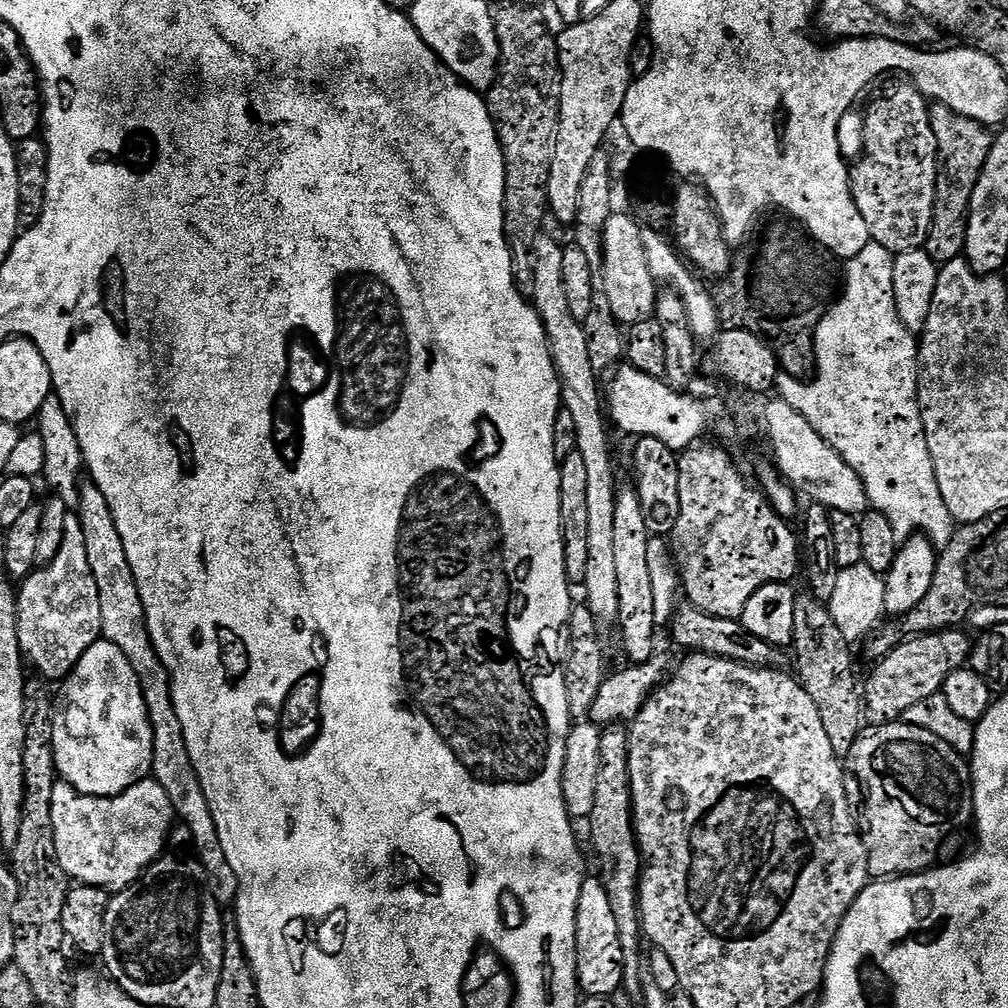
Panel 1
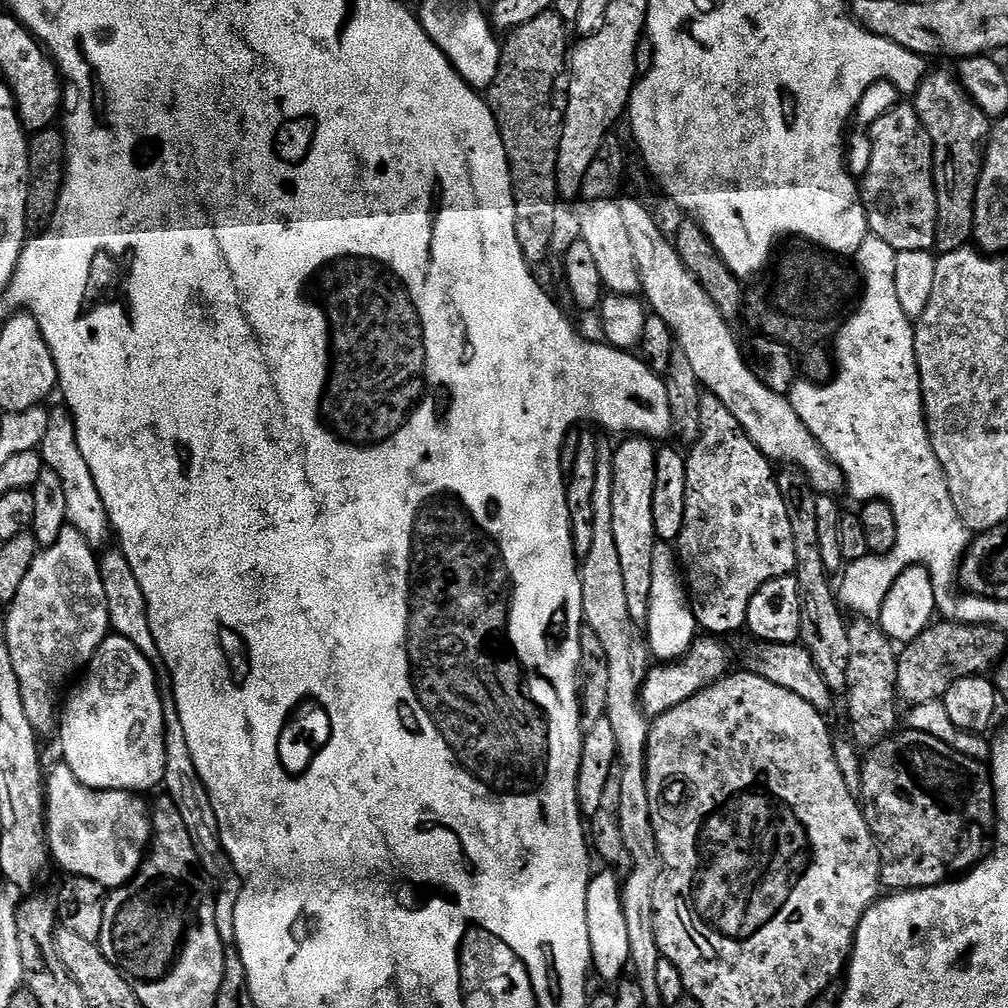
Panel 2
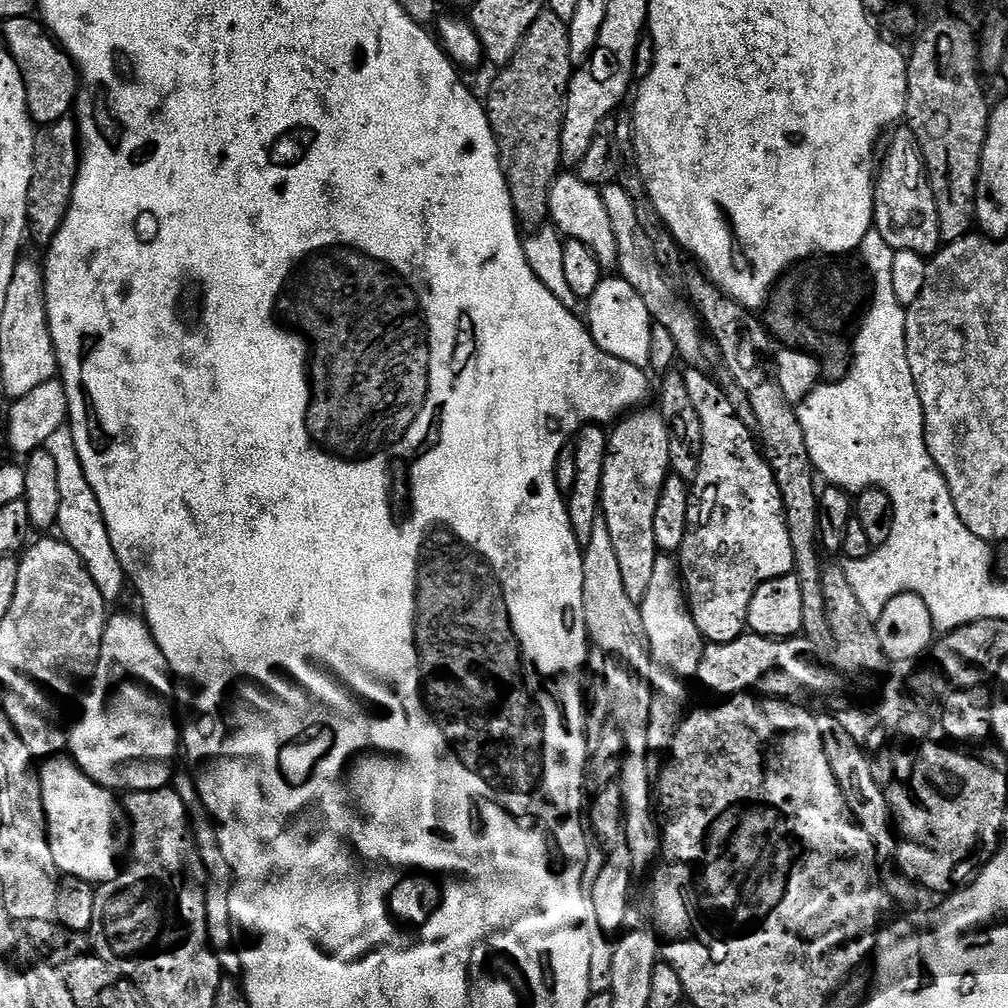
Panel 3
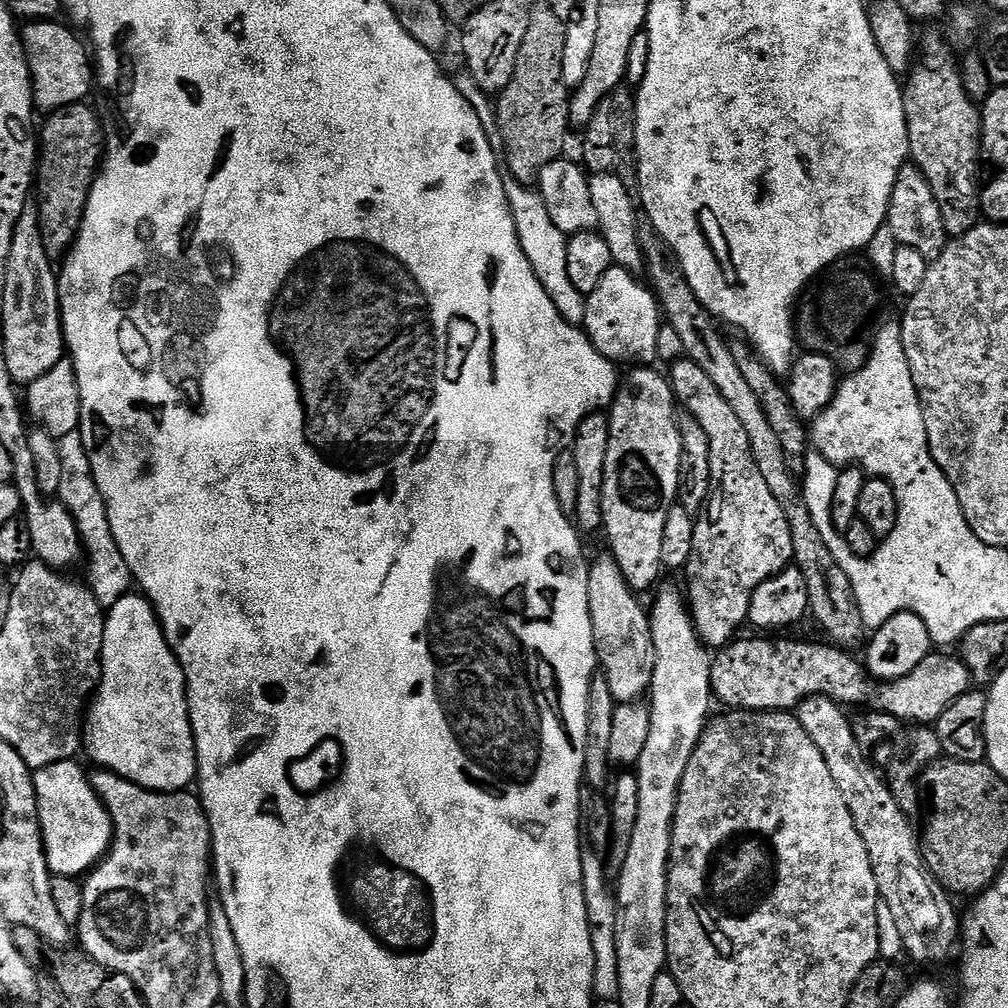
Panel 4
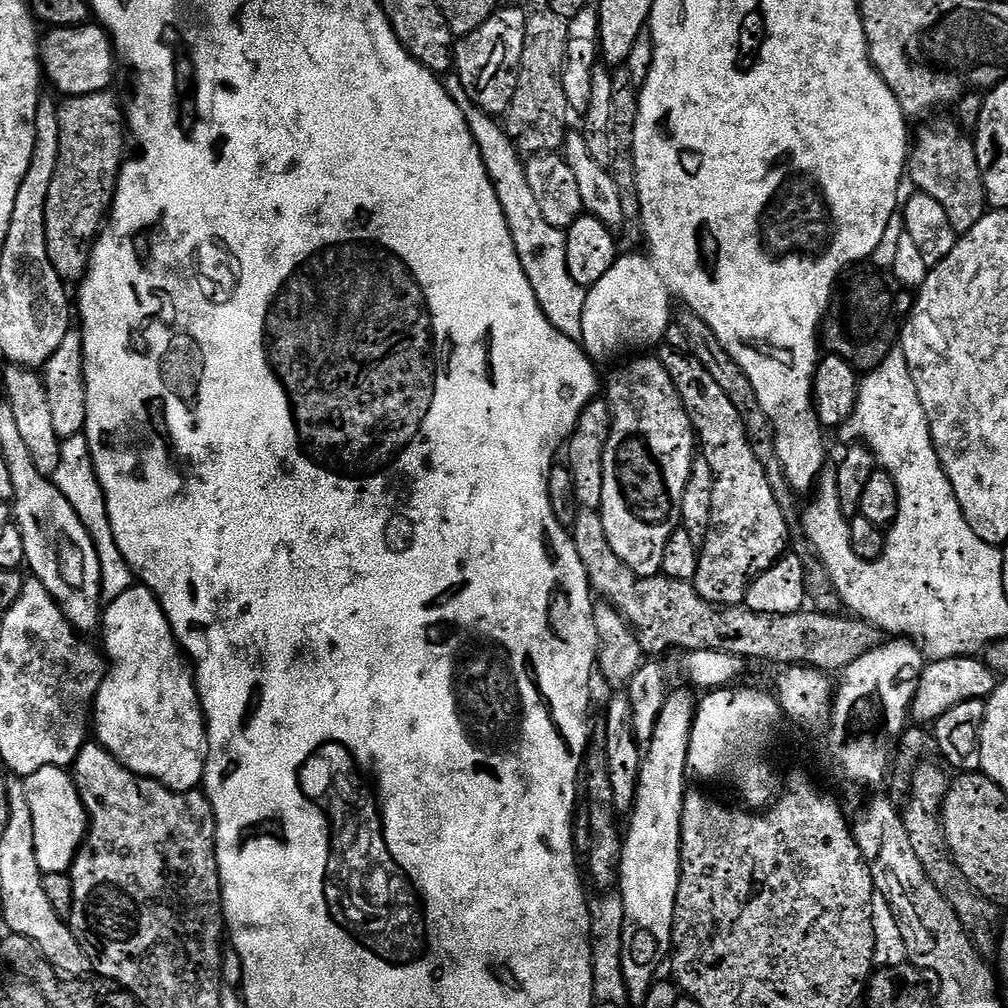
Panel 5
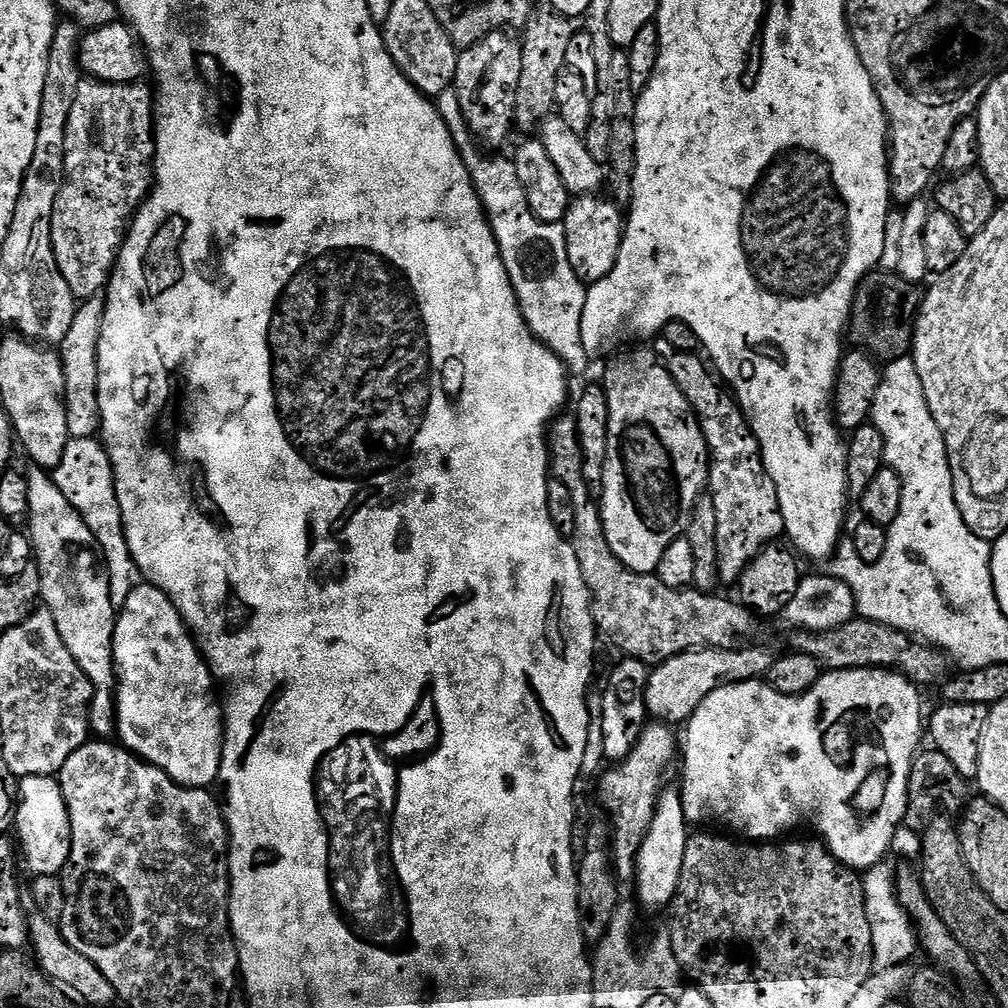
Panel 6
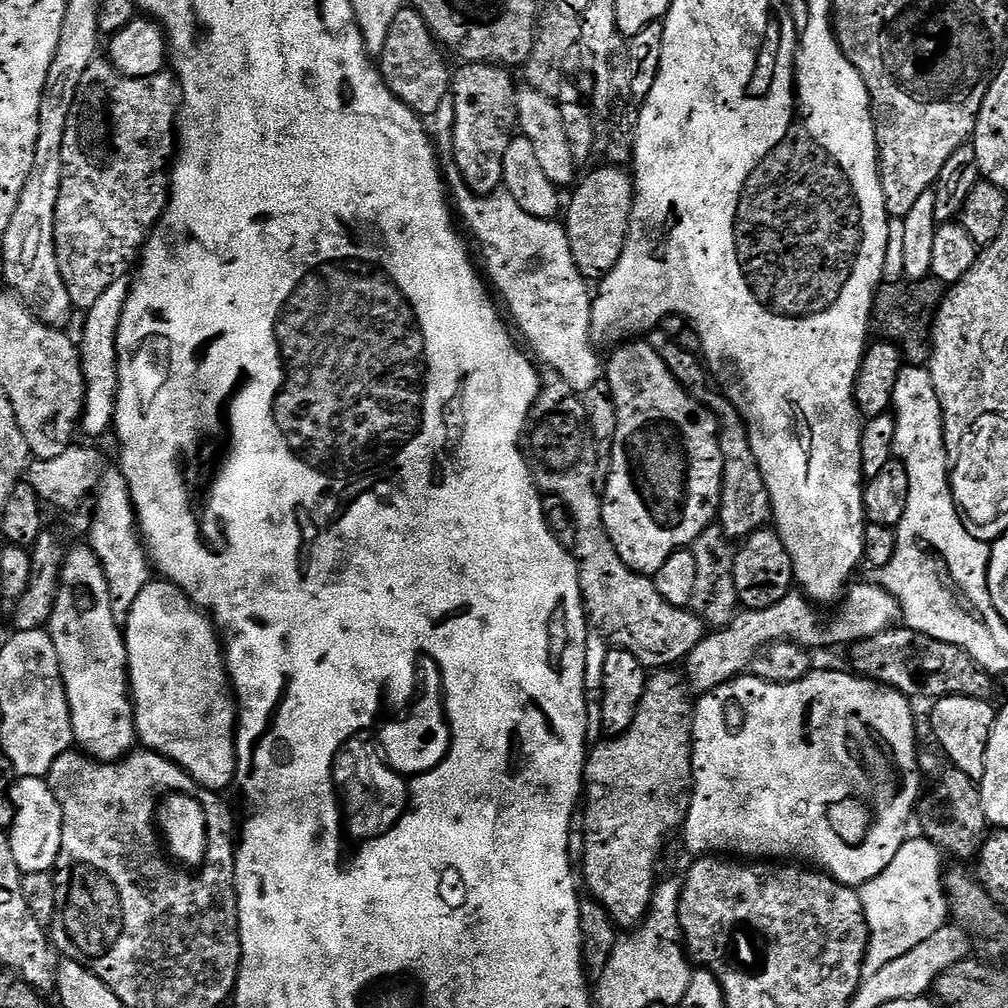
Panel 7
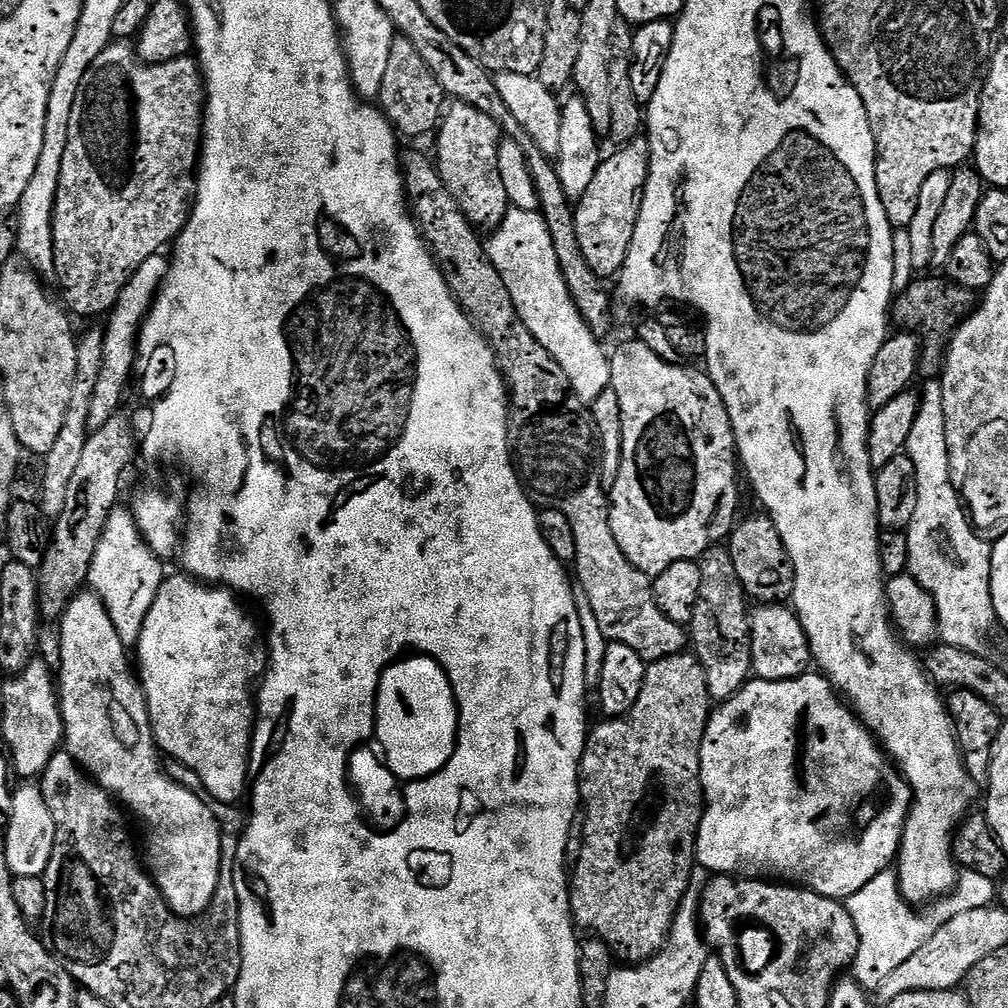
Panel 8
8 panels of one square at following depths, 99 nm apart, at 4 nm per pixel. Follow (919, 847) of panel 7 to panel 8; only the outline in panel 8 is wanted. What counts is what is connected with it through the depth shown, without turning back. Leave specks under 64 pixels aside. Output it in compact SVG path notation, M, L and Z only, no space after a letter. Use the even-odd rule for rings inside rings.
M888 868L884 869L872 878L866 886L862 886L858 893L848 896L844 904L847 912L854 919L855 930L858 931L859 938L858 954L855 955L855 962L852 967L853 979L865 991L874 992L886 980L891 971L898 970L899 966L902 966L915 951L920 950L933 937L933 934L955 915L964 914L969 910L991 907L997 901L997 898L998 886L994 880L985 878L982 874L973 871L962 870L957 875L954 891L942 896L938 903L929 905L923 911L920 911L905 900L901 894L897 873Z

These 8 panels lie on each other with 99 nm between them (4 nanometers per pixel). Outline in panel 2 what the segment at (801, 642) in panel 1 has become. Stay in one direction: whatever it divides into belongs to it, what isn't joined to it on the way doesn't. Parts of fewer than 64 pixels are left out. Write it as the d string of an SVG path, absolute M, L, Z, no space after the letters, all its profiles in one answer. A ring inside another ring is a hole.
M784 466L781 469L779 469L776 481L778 482L778 490L786 502L786 515L790 517L790 530L794 530L794 558L796 559L794 575L798 582L798 598L802 606L800 640L805 650L809 652L810 658L813 659L818 673L825 679L826 686L832 688L834 693L840 694L848 686L846 682L846 666L850 660L849 621L847 619L844 620L845 613L842 611L842 605L837 593L834 591L834 584L828 581L828 576L830 576L829 569L824 567L822 550L818 542L818 502L816 501L818 493L803 472L791 466Z

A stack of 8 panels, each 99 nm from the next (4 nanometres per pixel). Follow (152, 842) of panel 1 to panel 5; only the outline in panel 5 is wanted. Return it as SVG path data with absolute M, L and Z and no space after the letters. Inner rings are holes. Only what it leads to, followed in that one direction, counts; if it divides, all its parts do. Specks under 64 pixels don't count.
M43 768L24 780L24 789L34 814L34 846L41 872L68 872L90 827L75 779L63 768Z

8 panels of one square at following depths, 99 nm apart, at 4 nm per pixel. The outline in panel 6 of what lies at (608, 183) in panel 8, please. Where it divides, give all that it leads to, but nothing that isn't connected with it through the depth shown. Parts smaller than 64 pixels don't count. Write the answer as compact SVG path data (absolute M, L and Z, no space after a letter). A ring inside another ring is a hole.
M600 194L575 197L568 205L568 213L564 215L563 225L566 234L566 254L570 254L570 266L574 266L574 274L586 286L596 284L614 270L618 262L620 247L624 241L626 216L622 209L611 199Z

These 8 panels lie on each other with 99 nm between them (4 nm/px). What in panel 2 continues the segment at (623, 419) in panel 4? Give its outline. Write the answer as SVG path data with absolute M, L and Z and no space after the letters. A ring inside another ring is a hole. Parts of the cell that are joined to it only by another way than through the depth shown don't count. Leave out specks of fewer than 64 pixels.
M642 436L621 440L624 441L618 446L615 445L612 454L614 543L618 545L618 558L622 562L622 582L626 582L626 607L630 609L630 618L634 618L636 624L644 626L648 622L650 586L654 582L654 546L658 543L654 530L654 466L657 445L651 439Z

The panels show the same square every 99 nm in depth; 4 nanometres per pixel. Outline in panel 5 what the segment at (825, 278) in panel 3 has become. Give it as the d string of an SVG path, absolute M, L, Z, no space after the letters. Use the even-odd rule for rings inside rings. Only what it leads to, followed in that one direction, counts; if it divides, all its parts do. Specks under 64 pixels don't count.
M860 272L857 276L851 276L849 275L835 289L832 303L828 305L828 312L824 315L822 325L822 344L829 353L849 360L857 373L867 374L875 370L897 347L898 320L896 324L896 304L892 301L892 292L884 285L882 277L871 276L868 272Z

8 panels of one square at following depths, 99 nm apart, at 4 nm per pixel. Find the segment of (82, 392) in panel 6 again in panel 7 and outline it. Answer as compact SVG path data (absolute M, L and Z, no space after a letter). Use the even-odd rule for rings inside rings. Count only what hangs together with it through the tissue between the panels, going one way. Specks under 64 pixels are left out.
M127 279L114 282L114 286L102 290L98 302L86 310L84 333L78 336L80 365L84 375L84 410L82 413L82 432L88 436L104 436L113 431L116 423L116 395L118 394L118 354L116 339L122 310L126 306L128 289Z

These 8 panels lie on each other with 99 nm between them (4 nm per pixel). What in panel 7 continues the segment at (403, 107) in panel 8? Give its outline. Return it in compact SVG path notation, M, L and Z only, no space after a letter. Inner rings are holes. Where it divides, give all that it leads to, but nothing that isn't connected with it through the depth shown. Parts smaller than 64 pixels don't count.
M406 6L390 26L386 46L378 53L378 67L384 76L385 86L410 111L421 118L427 118L434 114L434 110L438 110L442 98L450 95L454 72L451 67L448 69L444 56L445 49L438 43L424 15Z

